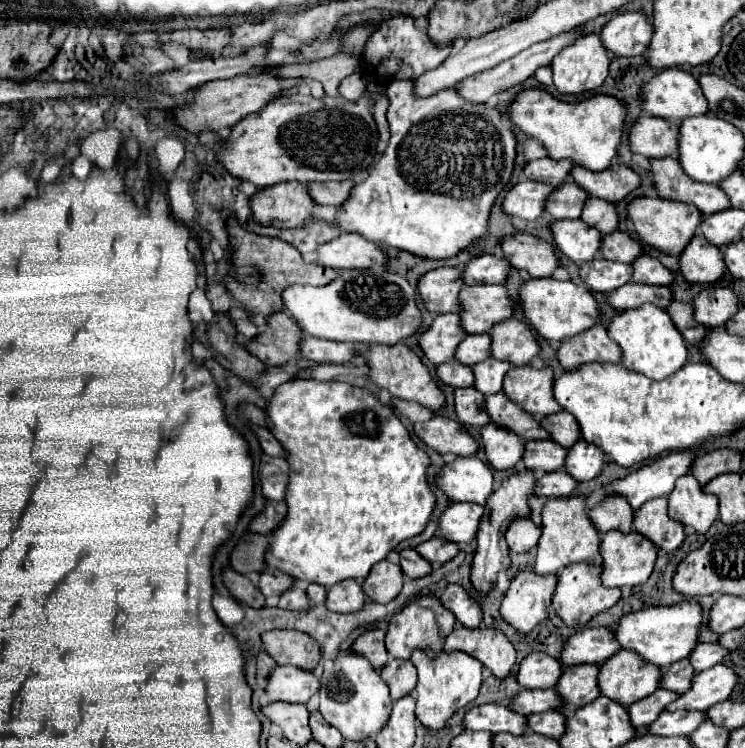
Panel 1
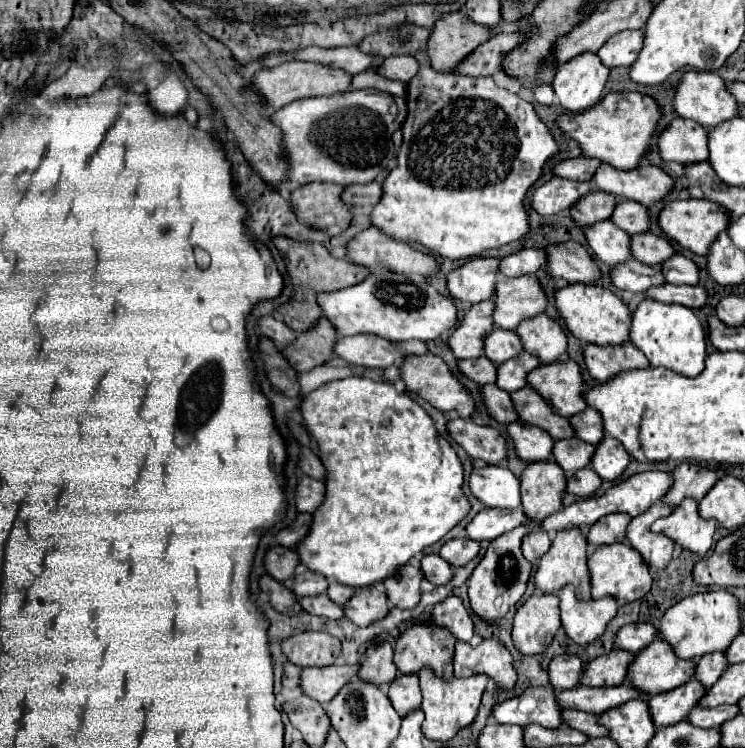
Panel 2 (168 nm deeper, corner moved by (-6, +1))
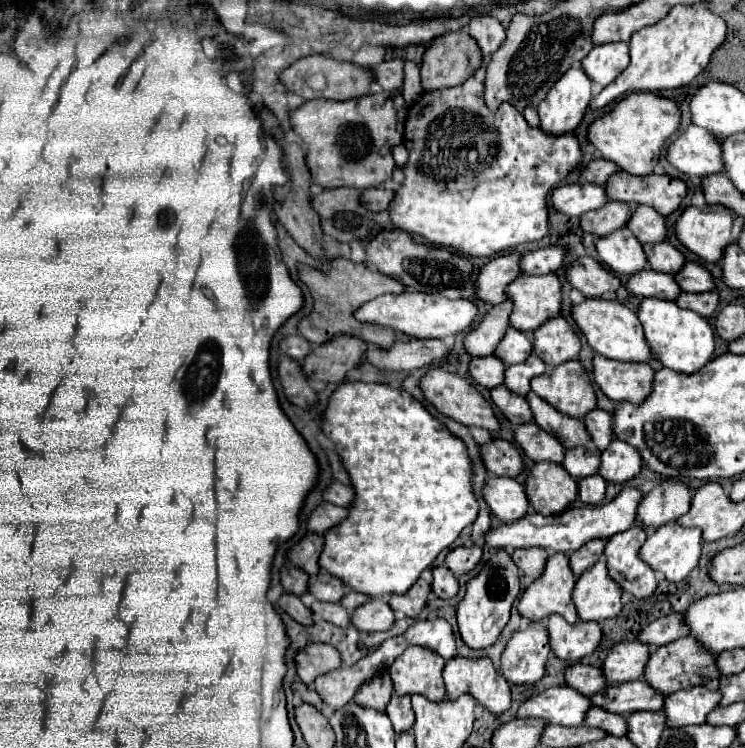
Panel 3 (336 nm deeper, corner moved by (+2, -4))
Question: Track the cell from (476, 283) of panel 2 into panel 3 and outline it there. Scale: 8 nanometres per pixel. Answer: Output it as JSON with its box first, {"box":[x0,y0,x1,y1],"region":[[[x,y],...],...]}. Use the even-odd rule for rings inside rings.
{"box":[476,253,520,305],"region":[[[508,253],[486,263],[476,275],[476,293],[488,305],[506,301],[506,287],[520,275],[520,253]]]}

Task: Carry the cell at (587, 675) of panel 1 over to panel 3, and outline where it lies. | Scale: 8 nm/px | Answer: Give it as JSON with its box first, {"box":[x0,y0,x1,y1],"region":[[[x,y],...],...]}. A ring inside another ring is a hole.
{"box":[602,641,650,683],"region":[[[626,641],[618,643],[610,649],[602,669],[606,677],[614,683],[626,683],[626,681],[638,681],[644,673],[644,667],[650,657],[650,645]]]}

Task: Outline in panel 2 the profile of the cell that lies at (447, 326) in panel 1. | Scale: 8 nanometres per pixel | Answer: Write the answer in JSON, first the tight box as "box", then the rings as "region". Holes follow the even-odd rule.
{"box":[448,302,494,360],"region":[[[478,302],[470,306],[464,314],[462,324],[448,338],[448,346],[458,360],[462,358],[478,358],[482,354],[484,338],[492,332],[492,310],[494,302]]]}

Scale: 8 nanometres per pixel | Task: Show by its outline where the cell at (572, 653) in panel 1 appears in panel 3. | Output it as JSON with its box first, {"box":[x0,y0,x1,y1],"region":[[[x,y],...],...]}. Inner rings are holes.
{"box":[638,613,690,647],"region":[[[670,613],[666,617],[656,619],[646,629],[640,631],[638,641],[660,647],[660,645],[666,645],[674,639],[690,635],[690,629],[686,629],[686,621],[682,617],[684,617],[684,613]]]}

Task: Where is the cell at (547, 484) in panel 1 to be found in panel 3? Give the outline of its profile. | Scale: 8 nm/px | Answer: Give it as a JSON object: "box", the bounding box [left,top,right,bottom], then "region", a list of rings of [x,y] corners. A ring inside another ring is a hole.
{"box":[578,475,606,505],"region":[[[590,475],[584,479],[578,479],[578,497],[580,501],[588,505],[598,505],[604,499],[606,493],[606,481],[602,481],[600,475]]]}

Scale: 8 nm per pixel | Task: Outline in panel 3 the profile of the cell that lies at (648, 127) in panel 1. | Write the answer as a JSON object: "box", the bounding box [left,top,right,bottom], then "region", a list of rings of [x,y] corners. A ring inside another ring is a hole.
{"box":[668,125,724,177],"region":[[[690,125],[688,131],[678,135],[678,139],[670,145],[668,161],[678,171],[694,177],[724,173],[720,141],[696,125]]]}

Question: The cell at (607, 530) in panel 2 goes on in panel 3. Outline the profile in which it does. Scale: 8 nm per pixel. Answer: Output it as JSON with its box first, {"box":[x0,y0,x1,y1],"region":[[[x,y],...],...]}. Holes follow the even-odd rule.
{"box":[568,541,606,577],"region":[[[590,541],[590,545],[584,545],[582,549],[578,549],[578,553],[572,553],[568,559],[574,577],[580,577],[586,569],[590,569],[602,557],[604,547],[606,541]]]}

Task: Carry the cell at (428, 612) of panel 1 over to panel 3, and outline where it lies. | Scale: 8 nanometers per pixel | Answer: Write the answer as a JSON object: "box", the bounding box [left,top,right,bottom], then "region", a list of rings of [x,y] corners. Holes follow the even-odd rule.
{"box":[388,647,444,701],"region":[[[410,647],[394,665],[390,665],[388,673],[394,683],[396,695],[424,695],[430,701],[444,701],[444,669],[442,657],[430,653],[430,649]]]}

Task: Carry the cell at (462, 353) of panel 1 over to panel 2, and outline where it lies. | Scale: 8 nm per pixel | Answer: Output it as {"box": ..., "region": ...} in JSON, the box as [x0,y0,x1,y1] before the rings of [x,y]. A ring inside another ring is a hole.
{"box":[482,328,522,366],"region":[[[494,328],[486,340],[484,340],[484,348],[482,348],[482,354],[494,362],[496,366],[518,356],[522,352],[522,346],[520,346],[520,340],[518,336],[512,332],[512,330],[500,330],[500,328]]]}

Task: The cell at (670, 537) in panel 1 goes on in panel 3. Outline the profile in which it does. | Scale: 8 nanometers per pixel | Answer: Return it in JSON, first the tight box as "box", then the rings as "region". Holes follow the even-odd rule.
{"box":[604,525,658,599],"region":[[[634,525],[628,531],[610,537],[604,549],[608,575],[620,585],[624,593],[634,595],[636,599],[648,599],[658,585],[656,573],[638,561],[638,549],[644,541],[646,531],[640,525]]]}

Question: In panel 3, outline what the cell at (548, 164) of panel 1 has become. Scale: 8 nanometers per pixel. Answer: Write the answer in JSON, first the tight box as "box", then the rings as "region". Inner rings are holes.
{"box":[582,159,620,185],"region":[[[594,159],[584,171],[582,171],[582,179],[596,183],[596,185],[606,185],[608,179],[612,175],[616,175],[620,171],[620,167],[614,161],[608,159]]]}

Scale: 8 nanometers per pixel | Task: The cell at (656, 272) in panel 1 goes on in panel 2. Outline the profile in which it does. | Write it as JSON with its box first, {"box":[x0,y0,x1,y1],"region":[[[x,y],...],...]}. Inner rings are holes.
{"box":[662,254,698,284],"region":[[[680,254],[662,262],[662,276],[668,284],[698,284],[696,264]]]}

